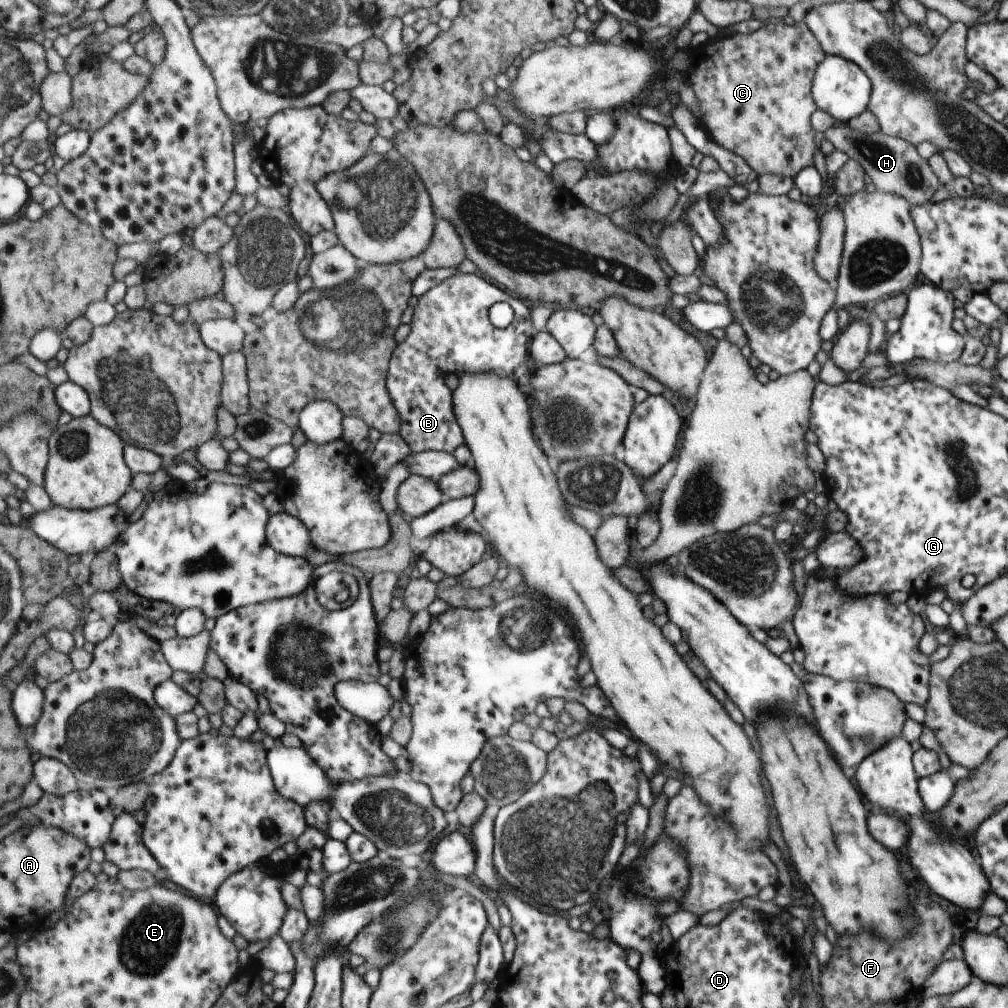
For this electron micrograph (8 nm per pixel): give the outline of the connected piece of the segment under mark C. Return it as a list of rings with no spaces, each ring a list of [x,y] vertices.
[[[802,21],[794,24],[769,22],[750,34],[722,35],[707,40],[690,53],[693,58],[687,80],[699,104],[699,122],[709,140],[739,156],[756,176],[773,174],[794,179],[800,171],[811,167],[813,156],[819,152],[813,142],[815,132],[811,125],[815,108],[818,108],[811,98],[814,71],[826,54]]]

